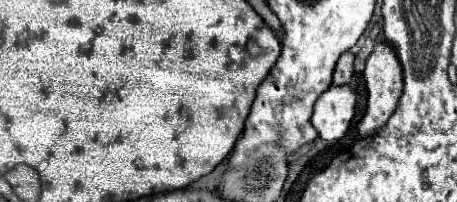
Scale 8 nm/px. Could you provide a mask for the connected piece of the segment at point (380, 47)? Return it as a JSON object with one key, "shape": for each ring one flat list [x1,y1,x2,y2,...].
{"shape":[[376,43,372,55,366,61,366,69,364,69,364,79,366,79,366,87,368,87,368,109,364,119,358,123,358,133,360,137,370,137,376,135,386,121,394,115,394,109,398,107,402,89,404,89,404,71,402,71,402,63,396,55,396,49,388,43]]}

